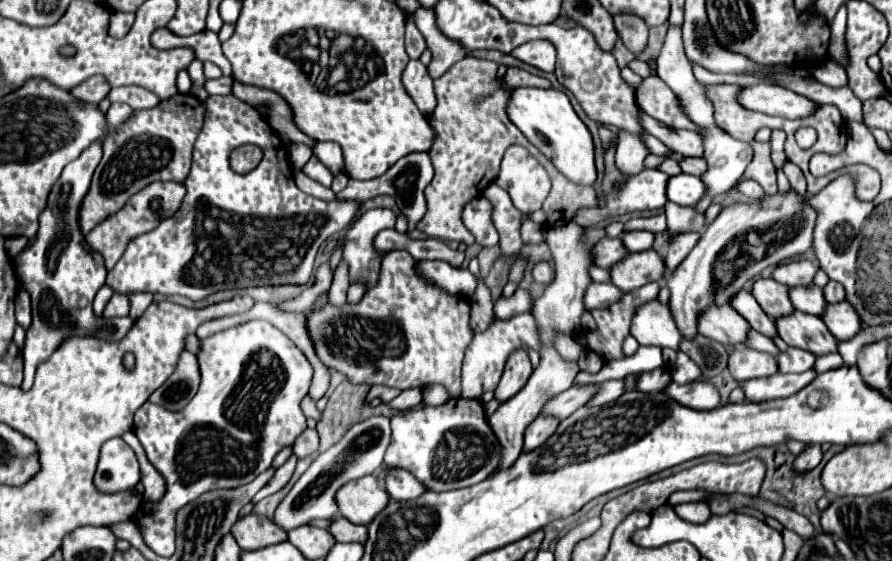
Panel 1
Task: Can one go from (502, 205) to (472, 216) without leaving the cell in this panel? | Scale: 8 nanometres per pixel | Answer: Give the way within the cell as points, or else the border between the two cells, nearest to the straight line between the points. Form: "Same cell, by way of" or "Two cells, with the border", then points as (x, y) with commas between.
Two cells, with the border (483, 195), (485, 196), (485, 199), (488, 199), (490, 201), (492, 207), (491, 217), (493, 220), (493, 225), (496, 227), (500, 235), (499, 244)

